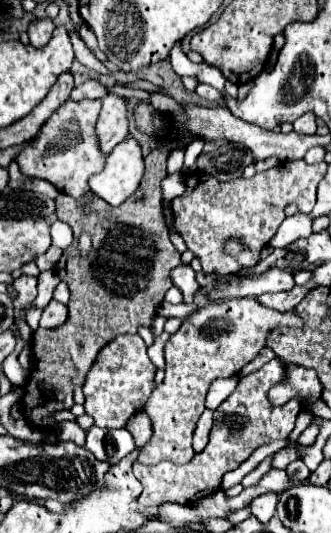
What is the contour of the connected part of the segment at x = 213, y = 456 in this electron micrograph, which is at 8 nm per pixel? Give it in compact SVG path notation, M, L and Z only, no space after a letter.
M280 358L270 360L258 372L242 376L238 388L214 412L214 428L210 432L208 446L202 452L194 454L194 458L188 464L174 466L172 462L160 462L154 466L146 466L136 462L136 478L144 486L138 504L140 506L160 506L166 502L194 504L200 498L218 492L222 476L238 468L244 460L248 460L248 456L256 448L274 440L286 440L294 428L298 412L302 410L302 404L296 398L292 398L284 406L270 404L268 390L284 378L286 362Z

